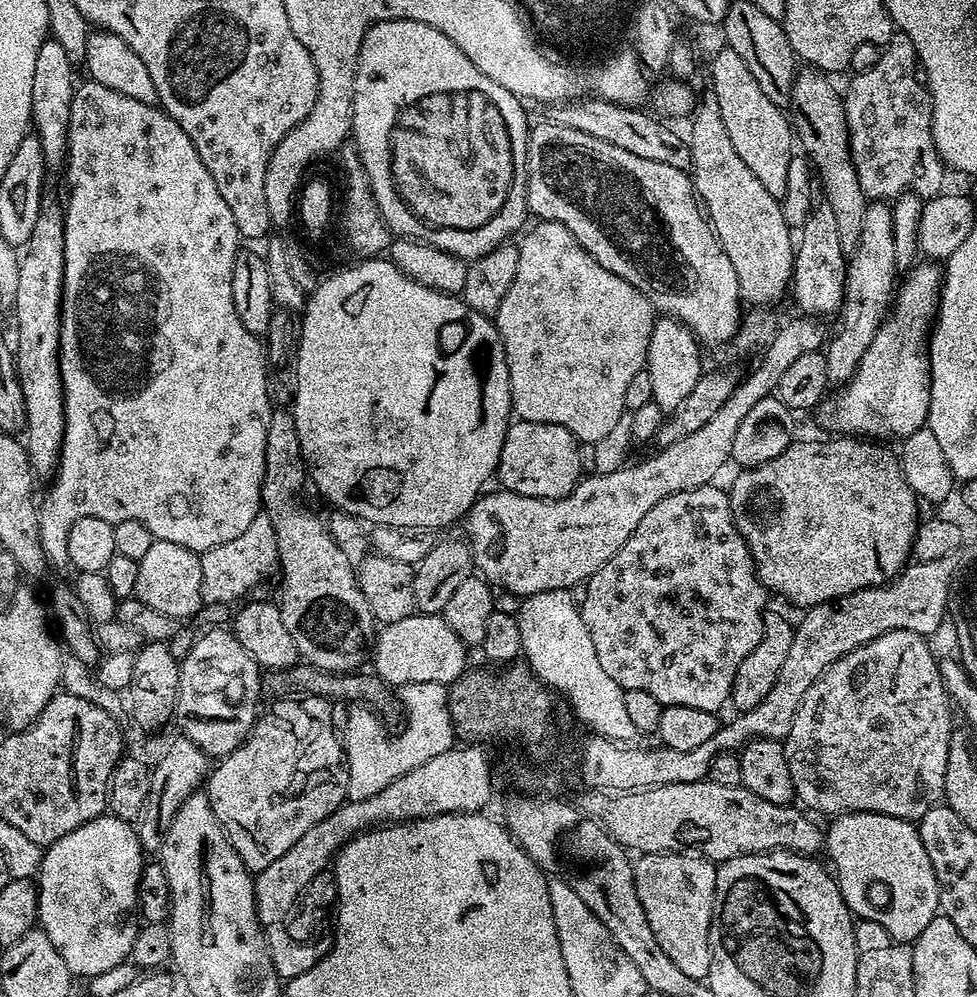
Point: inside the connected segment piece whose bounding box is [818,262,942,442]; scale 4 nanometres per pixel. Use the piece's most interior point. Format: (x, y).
(887, 398)

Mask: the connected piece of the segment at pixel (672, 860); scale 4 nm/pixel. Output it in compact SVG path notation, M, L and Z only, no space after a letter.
M683 851L643 854L632 870L642 910L646 910L646 919L650 922L650 930L654 930L658 946L662 946L667 956L695 980L707 981L710 970L716 870L717 865L707 857Z

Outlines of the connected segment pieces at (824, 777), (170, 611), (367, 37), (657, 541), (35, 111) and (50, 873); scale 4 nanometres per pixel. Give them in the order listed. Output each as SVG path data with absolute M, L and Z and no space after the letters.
M910 630L887 632L874 638L874 642L866 642L866 646L858 646L858 650L838 658L838 662L830 665L814 681L810 690L806 690L806 698L802 698L792 719L790 734L783 741L784 753L790 766L790 778L796 787L796 800L805 809L813 808L813 810L808 809L813 813L825 812L828 818L841 816L844 812L873 812L874 814L890 814L894 818L916 822L926 814L926 810L937 807L941 803L946 778L946 754L950 750L950 738L954 731L954 725L952 725L954 704L948 698L948 691L944 688L940 677L940 665L937 657L932 657L928 644L929 641L925 637L914 634Z
M153 539L150 550L146 550L139 562L135 597L150 610L184 622L187 616L205 607L202 596L202 562L197 553L174 542Z
M379 20L372 25L364 35L356 67L350 140L356 145L360 161L368 175L374 202L378 202L378 210L388 229L397 237L421 240L438 250L446 250L465 262L477 260L479 256L485 256L490 250L505 243L511 237L508 236L511 232L519 233L525 227L524 216L529 215L526 182L530 123L528 124L523 106L525 107L521 97L506 90L506 86L498 86L494 78L486 78L486 74L482 74L482 70L478 70L478 66L474 66L474 62L470 62L470 58L466 58L466 54L462 54L462 50L458 50L458 46L454 46L454 42L446 38L446 34L442 34L442 30L434 30L434 26L426 26L426 22L413 20Z
M715 483L703 484L694 490L670 494L662 498L658 506L646 510L646 518L638 522L638 530L630 534L630 538L620 547L618 554L614 554L614 558L607 560L593 576L588 577L582 588L584 601L578 608L578 614L586 622L588 643L594 650L594 654L598 654L598 663L602 665L602 670L606 670L606 674L610 674L610 678L614 678L614 682L618 682L618 686L625 692L646 690L646 694L658 698L658 702L665 706L669 704L694 706L694 710L719 713L720 707L731 701L734 674L738 674L738 666L742 666L742 658L746 658L746 654L750 654L750 650L754 650L754 646L758 646L762 638L766 589L756 576L756 567L750 550L742 534L738 534L736 523L732 520L732 507L728 501L728 493L723 487L721 489L716 487Z
M51 38L44 40L38 50L38 60L34 62L34 86L30 97L30 124L41 142L42 154L48 162L63 161L67 148L67 130L70 122L70 106L74 91L72 80L74 61Z
M105 814L47 845L38 873L39 927L62 954L73 977L106 974L112 964L132 955L138 927L138 886L146 863L135 827Z

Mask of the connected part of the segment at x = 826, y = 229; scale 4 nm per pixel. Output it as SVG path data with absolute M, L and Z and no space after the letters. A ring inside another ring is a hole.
M823 202L813 203L812 213L799 229L798 239L794 244L792 258L792 283L791 295L796 295L796 304L801 308L803 315L808 318L835 317L844 304L844 285L848 283L848 260L842 250L842 241L838 238L838 226L834 222L834 213L830 206Z

